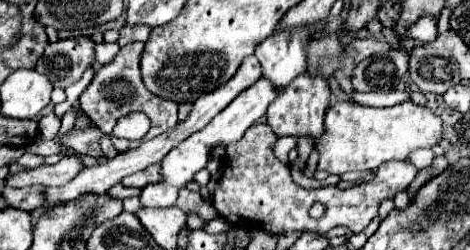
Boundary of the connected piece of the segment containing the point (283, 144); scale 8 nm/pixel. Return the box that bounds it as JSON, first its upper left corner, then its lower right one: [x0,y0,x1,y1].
[274,137,296,163]

